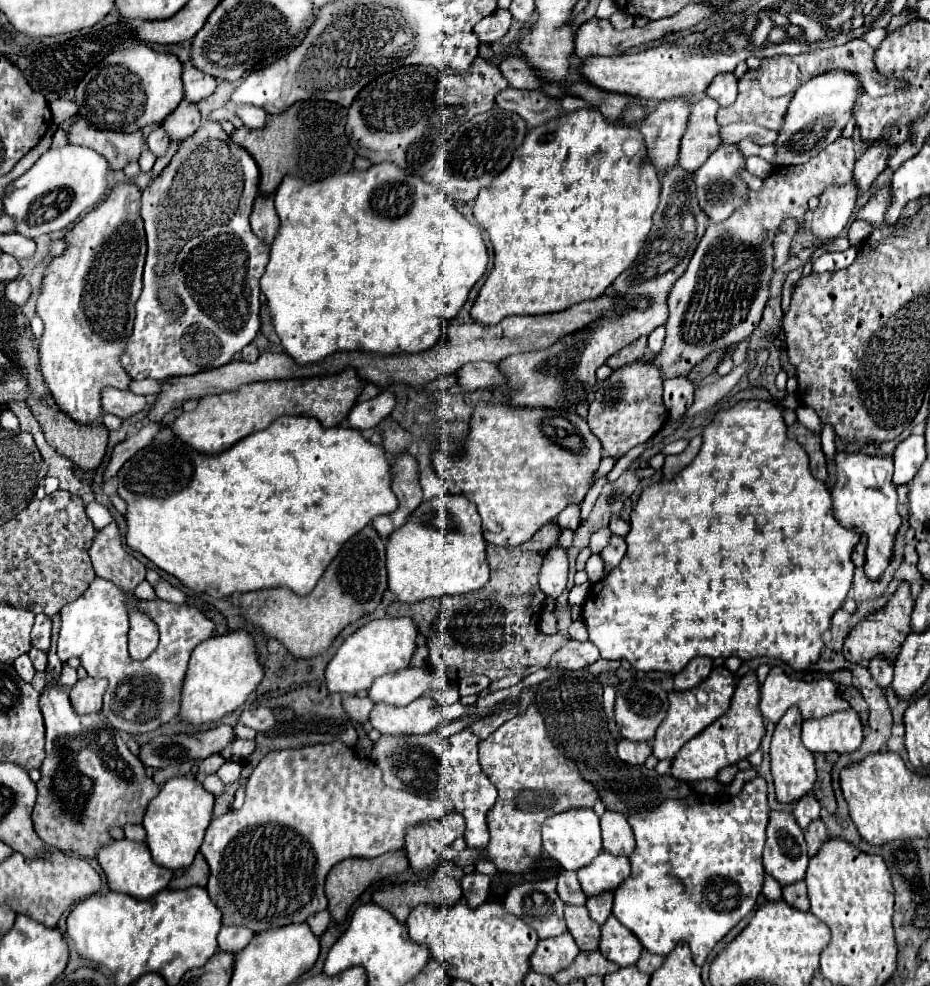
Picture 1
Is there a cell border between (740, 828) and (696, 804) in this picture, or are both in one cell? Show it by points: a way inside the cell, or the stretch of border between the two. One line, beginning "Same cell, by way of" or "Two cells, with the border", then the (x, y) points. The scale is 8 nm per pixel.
Same cell, by way of (709, 831)

